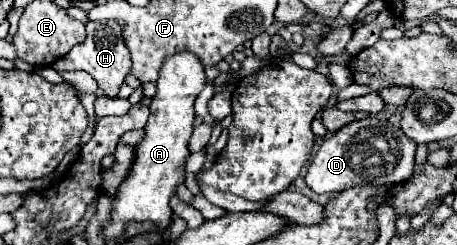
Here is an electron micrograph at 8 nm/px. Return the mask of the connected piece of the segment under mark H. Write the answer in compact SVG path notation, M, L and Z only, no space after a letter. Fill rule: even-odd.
M106 20L106 22L88 22L86 24L86 42L80 46L74 46L64 58L60 58L52 64L56 72L70 70L84 70L88 72L96 82L98 88L106 92L106 96L116 98L120 92L120 86L124 84L124 78L130 74L130 52L122 40L122 30L116 20Z

